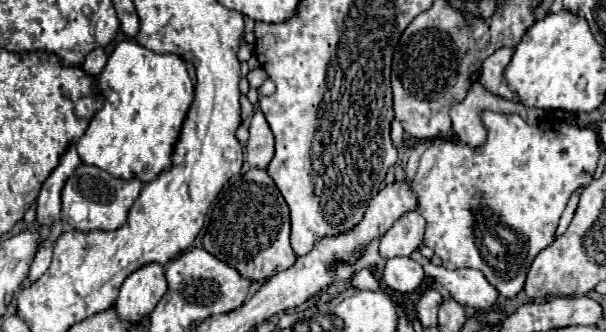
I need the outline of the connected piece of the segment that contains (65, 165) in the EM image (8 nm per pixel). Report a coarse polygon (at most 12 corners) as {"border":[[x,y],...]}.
{"border":[[76,147],[60,159],[36,199],[36,221],[60,217],[60,191],[78,165]]}

